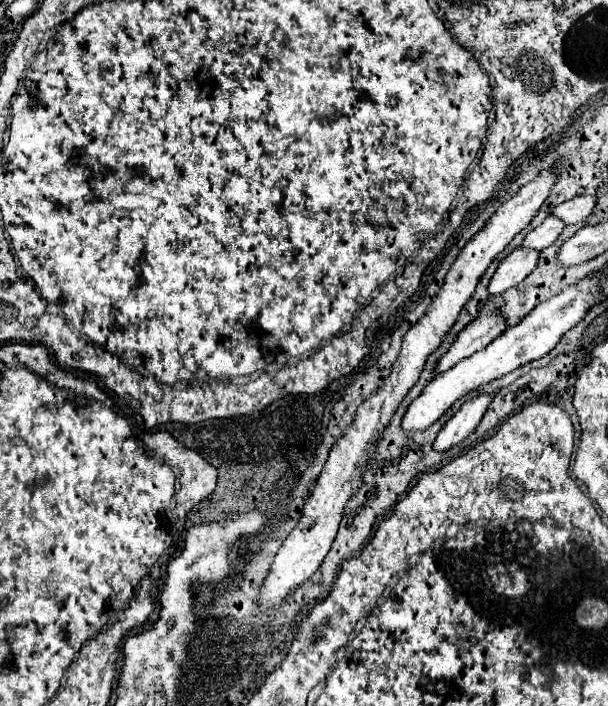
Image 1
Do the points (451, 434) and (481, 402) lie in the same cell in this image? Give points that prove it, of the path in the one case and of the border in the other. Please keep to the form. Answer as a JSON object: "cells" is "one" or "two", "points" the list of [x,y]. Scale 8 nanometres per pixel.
{"cells":"one","points":[[450,433]]}

